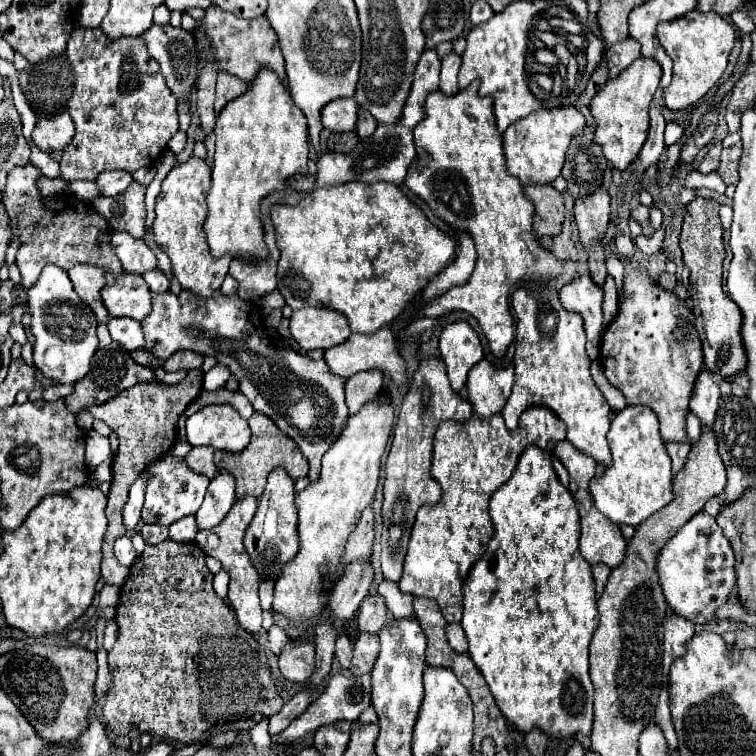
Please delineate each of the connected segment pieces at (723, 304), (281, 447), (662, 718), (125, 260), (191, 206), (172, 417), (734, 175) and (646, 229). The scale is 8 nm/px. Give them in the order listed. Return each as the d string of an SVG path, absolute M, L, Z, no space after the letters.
M695 198L687 204L683 230L681 230L681 250L683 260L691 268L691 282L689 292L691 300L695 302L695 328L703 342L703 356L705 356L705 370L711 374L733 380L733 376L745 370L745 344L741 344L741 310L737 304L723 292L723 230L719 220L719 202L707 198Z
M253 412L253 416L247 420L249 422L249 428L251 428L251 442L245 450L241 452L225 452L225 450L217 450L215 452L215 462L219 466L219 470L223 472L229 472L235 476L235 482L237 482L237 498L243 498L243 496L255 496L259 498L263 494L263 488L265 488L265 482L267 482L267 476L273 468L285 468L287 474L297 480L299 476L307 476L307 470L309 470L309 464L305 460L305 456L301 454L299 446L285 434L281 434L281 430L275 426L275 422L267 416L267 414L261 414L261 412Z
M663 686L663 694L657 700L657 710L655 710L655 724L663 728L665 738L669 742L669 752L677 748L677 736L671 724L671 712L669 712L669 696L667 696L667 686Z
M115 232L111 238L113 252L121 260L121 266L125 272L135 272L143 274L147 270L157 268L157 258L155 254L147 248L147 244L139 238L133 238L131 234L125 232Z
M191 156L187 162L173 166L167 178L163 180L161 192L157 196L153 222L155 242L169 256L173 274L181 282L181 288L187 288L203 298L209 298L223 284L223 278L227 276L229 264L233 260L233 258L213 258L205 240L203 222L207 216L205 196L209 192L209 186L211 186L211 168L205 164L205 160Z
M189 370L187 376L177 382L177 384L163 384L163 382L141 382L125 394L117 394L117 398L111 398L109 402L103 402L101 406L89 406L89 412L93 418L103 420L117 436L119 436L119 448L113 456L113 480L111 480L111 490L107 496L107 520L109 528L103 538L103 562L101 562L101 578L107 586L117 586L121 588L123 582L129 576L129 568L121 566L113 554L113 542L125 534L125 524L121 518L121 510L127 502L129 496L129 486L141 476L143 468L147 466L149 460L155 460L167 452L171 452L175 440L177 440L177 420L185 412L185 408L195 400L195 396L201 392L201 370Z
M737 142L731 148L723 148L721 158L719 158L719 166L717 166L717 174L725 180L725 184L737 184L739 182L739 156L741 156L741 142Z
M639 204L635 210L631 210L631 216L639 222L639 226L643 228L643 234L645 236L653 236L655 234L655 230L653 230L653 226L651 226L651 222L649 222L649 206L643 206L643 204Z

